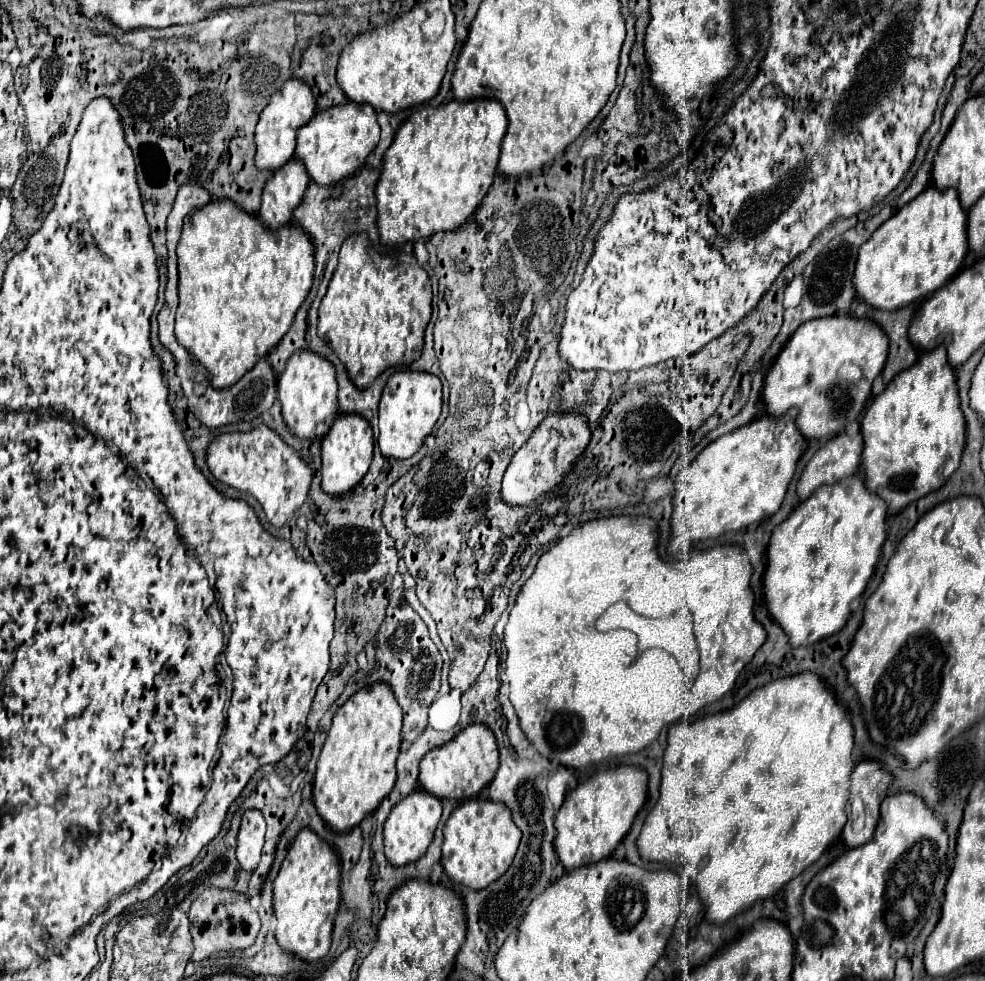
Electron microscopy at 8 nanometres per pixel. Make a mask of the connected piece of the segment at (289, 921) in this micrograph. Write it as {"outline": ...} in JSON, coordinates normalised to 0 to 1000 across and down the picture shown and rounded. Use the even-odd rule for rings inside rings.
{"outline":[[[309,844],[301,850],[298,858],[294,860],[292,871],[286,877],[284,889],[278,897],[278,934],[282,938],[280,958],[284,966],[315,981],[329,977],[335,968],[335,952],[337,952],[339,934],[343,926],[345,926],[345,875],[333,858],[323,854],[321,848]]]}

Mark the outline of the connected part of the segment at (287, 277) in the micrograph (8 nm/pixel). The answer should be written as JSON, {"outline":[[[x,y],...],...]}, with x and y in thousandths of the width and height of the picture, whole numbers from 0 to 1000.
{"outline":[[[229,202],[193,216],[181,247],[183,310],[179,316],[179,345],[217,396],[242,389],[246,381],[286,347],[317,294],[319,273],[319,251],[303,228],[274,234],[264,222],[242,212],[242,208],[234,208]]]}

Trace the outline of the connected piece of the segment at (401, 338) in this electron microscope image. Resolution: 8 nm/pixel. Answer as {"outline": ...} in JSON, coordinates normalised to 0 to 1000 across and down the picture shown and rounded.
{"outline":[[[359,236],[349,245],[345,253],[343,273],[339,277],[339,283],[335,285],[331,302],[325,308],[323,322],[323,343],[331,347],[335,355],[339,355],[343,365],[353,375],[355,387],[363,396],[374,396],[392,375],[420,369],[426,363],[430,353],[430,336],[439,322],[437,283],[430,273],[422,269],[420,261],[410,259],[408,262],[408,258],[390,261],[378,253],[374,239]]]}

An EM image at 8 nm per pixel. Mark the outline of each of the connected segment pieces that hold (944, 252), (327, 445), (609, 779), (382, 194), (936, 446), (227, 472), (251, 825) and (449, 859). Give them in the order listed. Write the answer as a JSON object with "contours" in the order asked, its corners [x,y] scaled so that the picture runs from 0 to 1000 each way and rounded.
{"contours":[[[[942,190],[934,200],[922,206],[914,216],[902,222],[885,243],[875,249],[871,257],[869,277],[867,277],[867,294],[871,302],[893,316],[910,316],[926,310],[928,306],[940,304],[958,292],[975,273],[979,261],[983,257],[983,236],[981,236],[981,216],[975,210],[973,196],[969,192],[954,194],[950,190]]],[[[343,422],[333,442],[327,446],[327,499],[343,506],[357,499],[374,481],[378,471],[380,446],[374,428],[359,422]]],[[[650,781],[615,783],[589,797],[581,805],[569,828],[564,830],[564,856],[562,864],[575,887],[583,887],[611,875],[617,875],[638,850],[648,826],[656,818],[658,791]]],[[[502,100],[459,102],[445,109],[431,108],[420,114],[402,135],[398,149],[390,157],[388,177],[382,190],[384,232],[390,249],[437,243],[447,234],[461,234],[471,228],[502,186],[508,161],[508,145],[516,130],[514,114]]],[[[954,351],[946,359],[936,361],[928,373],[916,377],[899,393],[899,398],[887,406],[875,426],[875,444],[875,473],[879,479],[879,495],[883,502],[891,504],[902,514],[904,524],[914,522],[924,512],[952,499],[966,485],[966,481],[973,477],[979,459],[981,428],[975,418],[971,381],[960,365],[960,351]]],[[[268,432],[254,440],[234,440],[215,449],[209,459],[209,475],[219,489],[258,506],[278,538],[288,538],[301,520],[307,518],[317,491],[317,479],[303,461]]],[[[250,826],[244,838],[242,846],[242,862],[240,862],[240,875],[246,883],[246,887],[258,887],[264,879],[264,869],[268,860],[268,848],[270,848],[270,836],[266,828],[262,826]]],[[[479,813],[469,818],[451,842],[449,883],[459,899],[467,899],[475,905],[489,907],[518,885],[526,860],[528,846],[520,836],[518,826],[512,820],[499,815]]]]}

